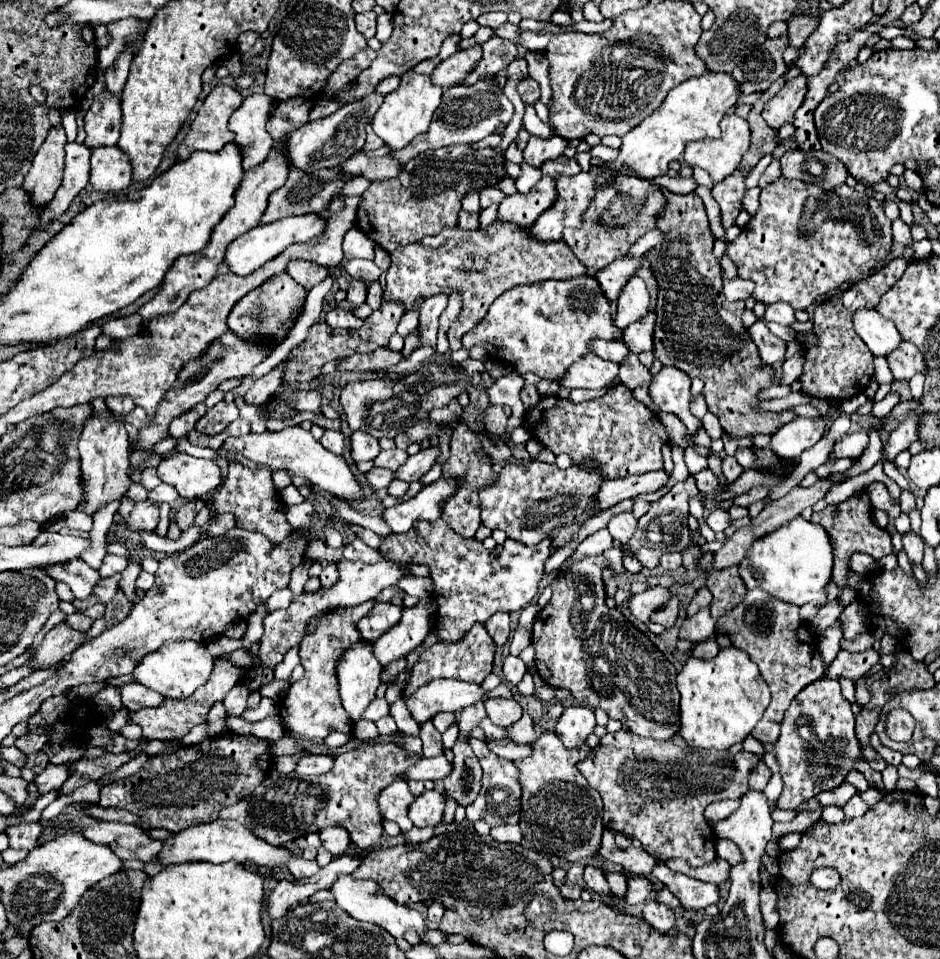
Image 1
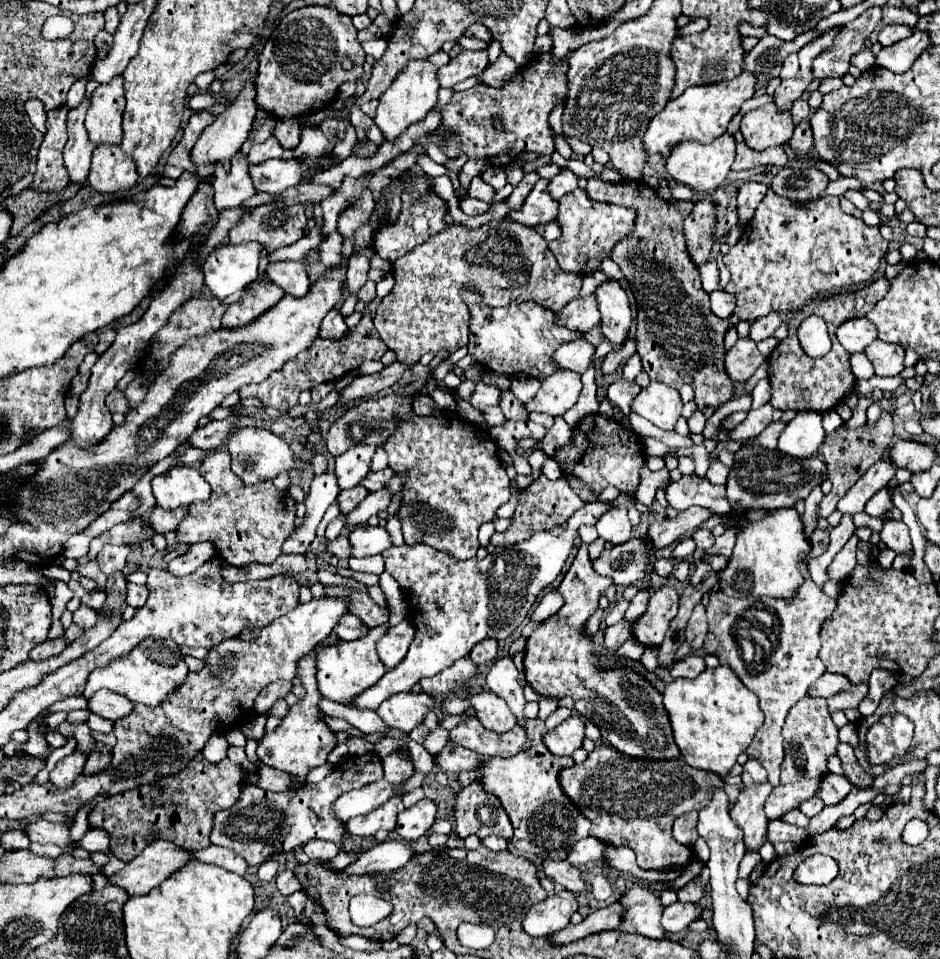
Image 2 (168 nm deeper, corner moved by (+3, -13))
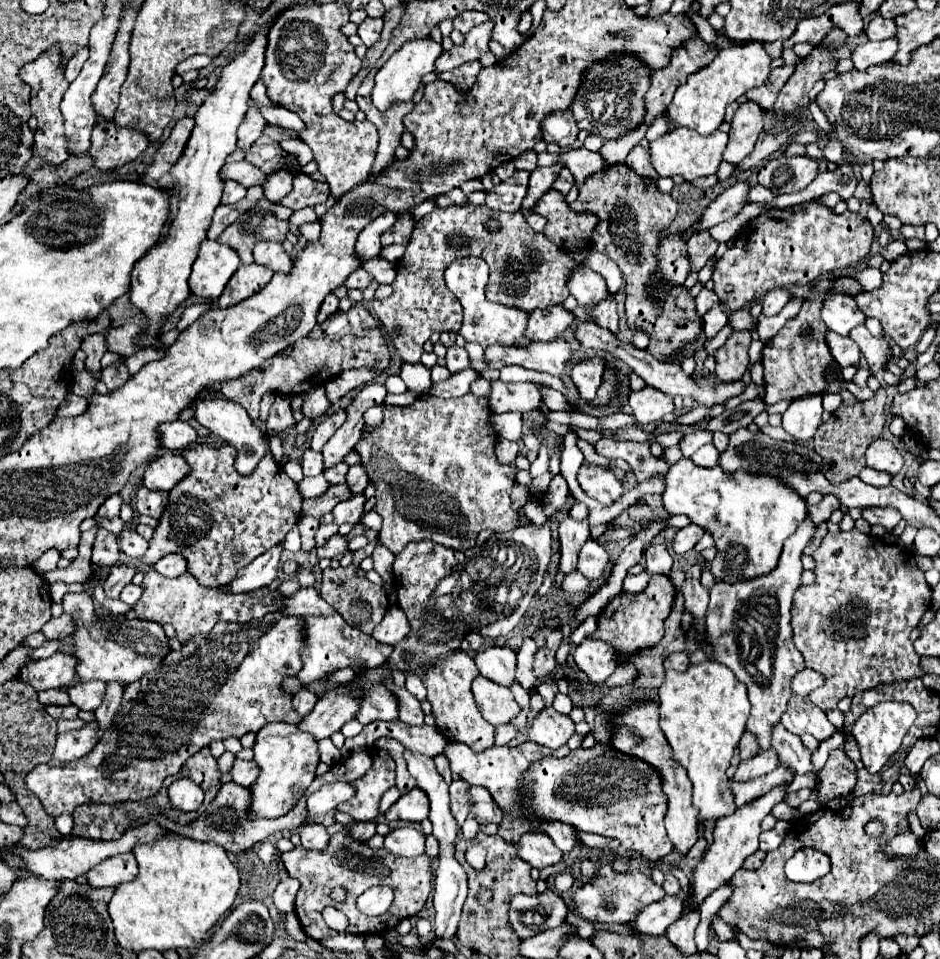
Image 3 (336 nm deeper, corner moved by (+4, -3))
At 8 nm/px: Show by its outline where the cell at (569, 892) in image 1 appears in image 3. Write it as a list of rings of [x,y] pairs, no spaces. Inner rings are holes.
[[[552,889],[538,895],[516,895],[510,903],[510,923],[520,939],[528,939],[540,931],[558,927],[566,921],[566,911],[564,899]]]

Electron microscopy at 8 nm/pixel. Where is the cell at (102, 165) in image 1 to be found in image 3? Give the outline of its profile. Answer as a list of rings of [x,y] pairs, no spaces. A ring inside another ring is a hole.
[[[102,121],[94,127],[90,157],[94,159],[96,169],[110,171],[134,161],[146,147],[148,139],[140,131]]]

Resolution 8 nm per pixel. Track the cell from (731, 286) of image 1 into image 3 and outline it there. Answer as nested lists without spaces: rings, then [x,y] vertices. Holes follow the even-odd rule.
[[[702,289],[702,293],[696,297],[696,307],[698,307],[698,313],[700,315],[704,315],[706,311],[710,311],[714,305],[718,305],[720,303],[720,299],[718,299],[718,295],[716,295],[716,291],[712,291],[712,289]]]

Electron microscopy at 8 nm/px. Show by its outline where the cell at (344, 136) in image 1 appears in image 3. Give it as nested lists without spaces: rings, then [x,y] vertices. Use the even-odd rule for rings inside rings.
[[[248,161],[226,163],[226,167],[222,169],[222,175],[226,175],[226,179],[234,179],[234,181],[242,183],[244,187],[262,185],[262,183],[268,179],[268,175],[266,175],[260,167],[248,163]]]

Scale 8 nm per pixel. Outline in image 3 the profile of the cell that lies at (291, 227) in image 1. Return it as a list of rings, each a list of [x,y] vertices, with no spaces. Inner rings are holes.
[[[218,241],[202,243],[190,275],[192,293],[208,299],[218,299],[240,265],[242,261],[232,247]]]

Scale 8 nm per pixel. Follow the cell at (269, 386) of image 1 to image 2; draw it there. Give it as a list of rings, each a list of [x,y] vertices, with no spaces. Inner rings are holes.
[[[227,417],[223,421],[211,421],[207,423],[205,427],[197,427],[195,433],[191,437],[187,437],[187,443],[191,447],[197,447],[197,449],[203,449],[203,451],[213,451],[217,449],[225,439],[227,435],[235,429],[235,423],[237,419],[235,417]]]

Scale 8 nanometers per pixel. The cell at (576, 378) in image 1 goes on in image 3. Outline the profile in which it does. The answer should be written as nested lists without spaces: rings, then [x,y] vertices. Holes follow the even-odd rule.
[[[492,381],[492,393],[490,393],[490,409],[494,413],[504,411],[518,411],[528,413],[542,409],[542,393],[540,383],[504,383],[504,381]]]

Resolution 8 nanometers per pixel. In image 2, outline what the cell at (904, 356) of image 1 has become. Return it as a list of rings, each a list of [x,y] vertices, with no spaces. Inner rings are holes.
[[[875,339],[863,353],[869,357],[869,361],[875,367],[875,375],[879,377],[895,377],[901,375],[901,371],[905,369],[903,347],[899,345],[889,345]]]

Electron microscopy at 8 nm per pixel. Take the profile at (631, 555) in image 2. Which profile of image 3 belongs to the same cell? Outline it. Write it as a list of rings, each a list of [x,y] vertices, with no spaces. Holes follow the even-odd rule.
[[[588,539],[582,545],[582,551],[578,555],[578,571],[588,577],[590,581],[600,579],[604,575],[604,569],[608,567],[610,557],[608,557],[608,547],[600,545],[594,539]]]

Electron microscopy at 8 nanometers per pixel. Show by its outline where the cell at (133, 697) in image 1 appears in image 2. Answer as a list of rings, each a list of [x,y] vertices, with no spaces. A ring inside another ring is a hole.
[[[101,689],[99,693],[95,693],[89,703],[87,703],[91,713],[97,713],[105,719],[117,721],[121,717],[125,717],[127,713],[131,713],[131,701],[127,701],[125,697],[119,697],[117,693],[111,693],[109,689]]]

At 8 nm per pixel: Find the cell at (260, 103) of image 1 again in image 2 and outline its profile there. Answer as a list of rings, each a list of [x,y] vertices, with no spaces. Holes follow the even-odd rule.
[[[237,153],[231,161],[231,169],[223,183],[215,183],[215,207],[219,211],[239,207],[243,201],[253,197],[257,191],[251,183],[251,177],[247,173],[249,161],[241,153]]]

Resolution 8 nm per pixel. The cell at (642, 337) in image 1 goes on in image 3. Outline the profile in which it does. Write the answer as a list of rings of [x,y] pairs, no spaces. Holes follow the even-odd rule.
[[[600,355],[588,357],[580,363],[576,363],[572,369],[572,381],[576,383],[580,395],[586,401],[596,397],[596,391],[602,383],[602,375],[604,375],[604,357],[600,357]]]

